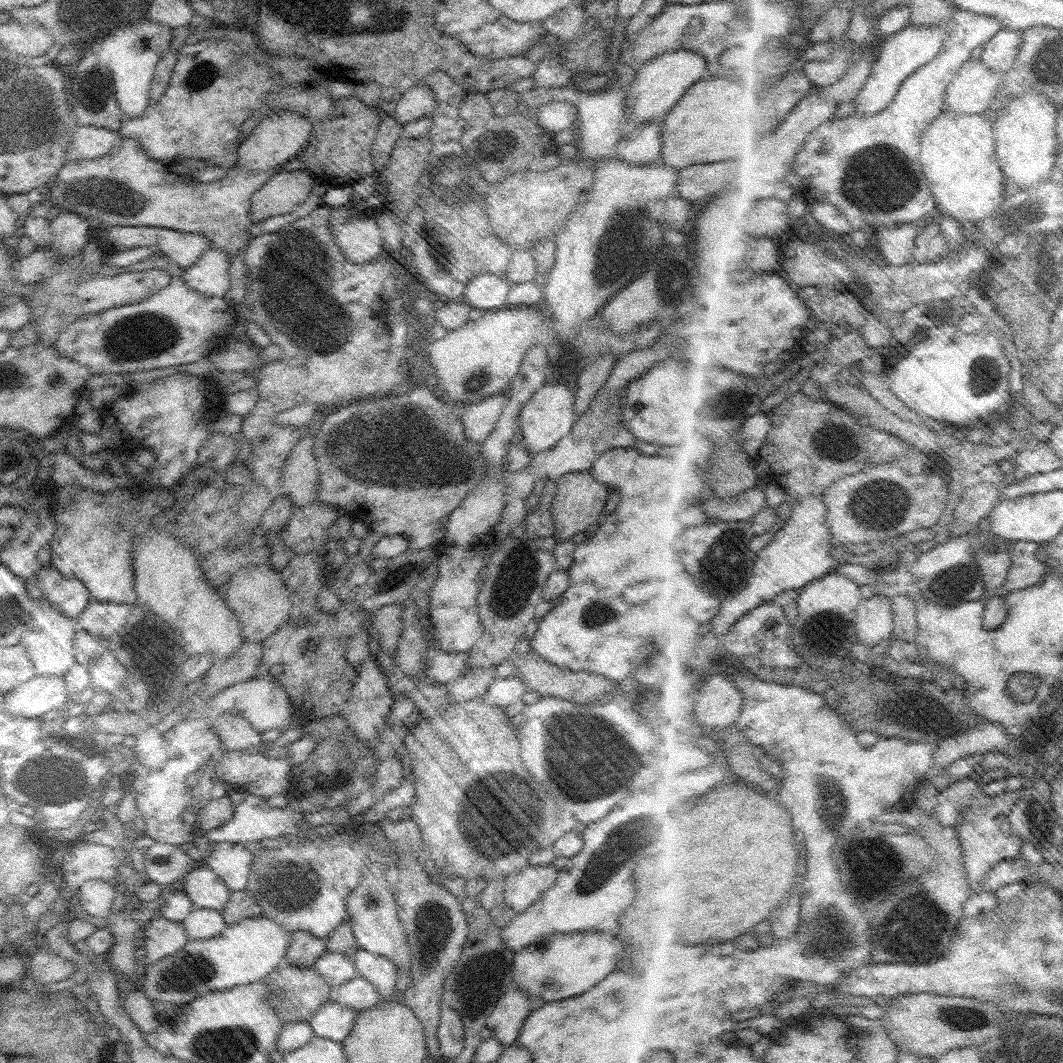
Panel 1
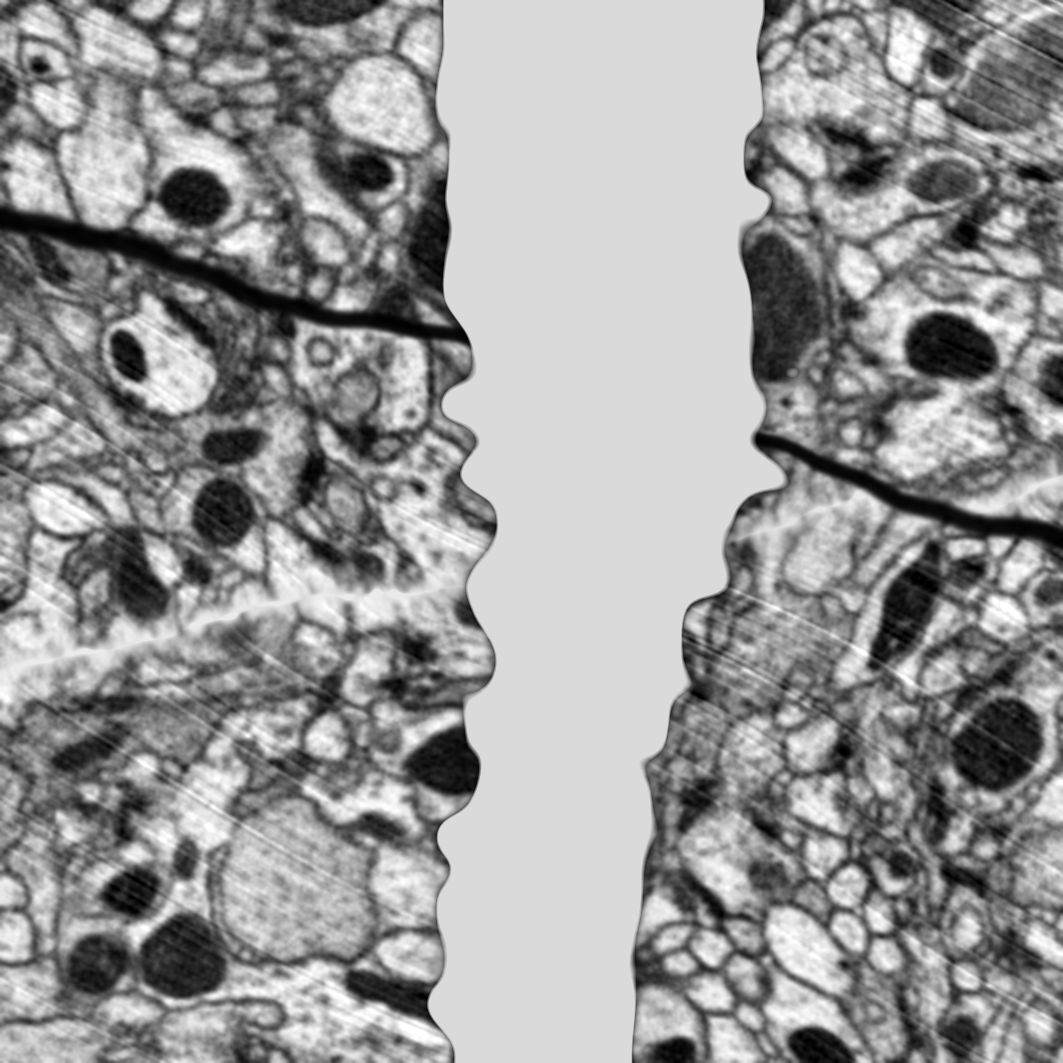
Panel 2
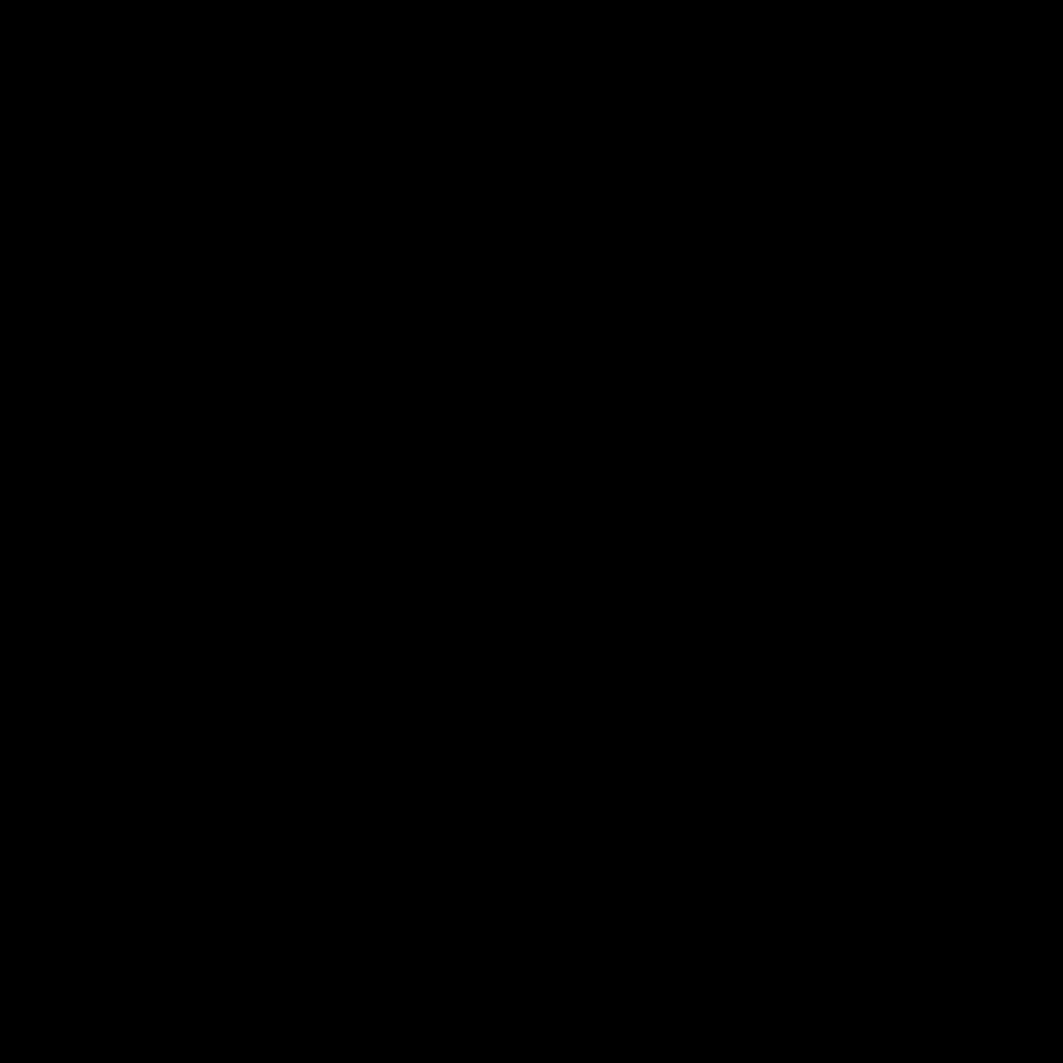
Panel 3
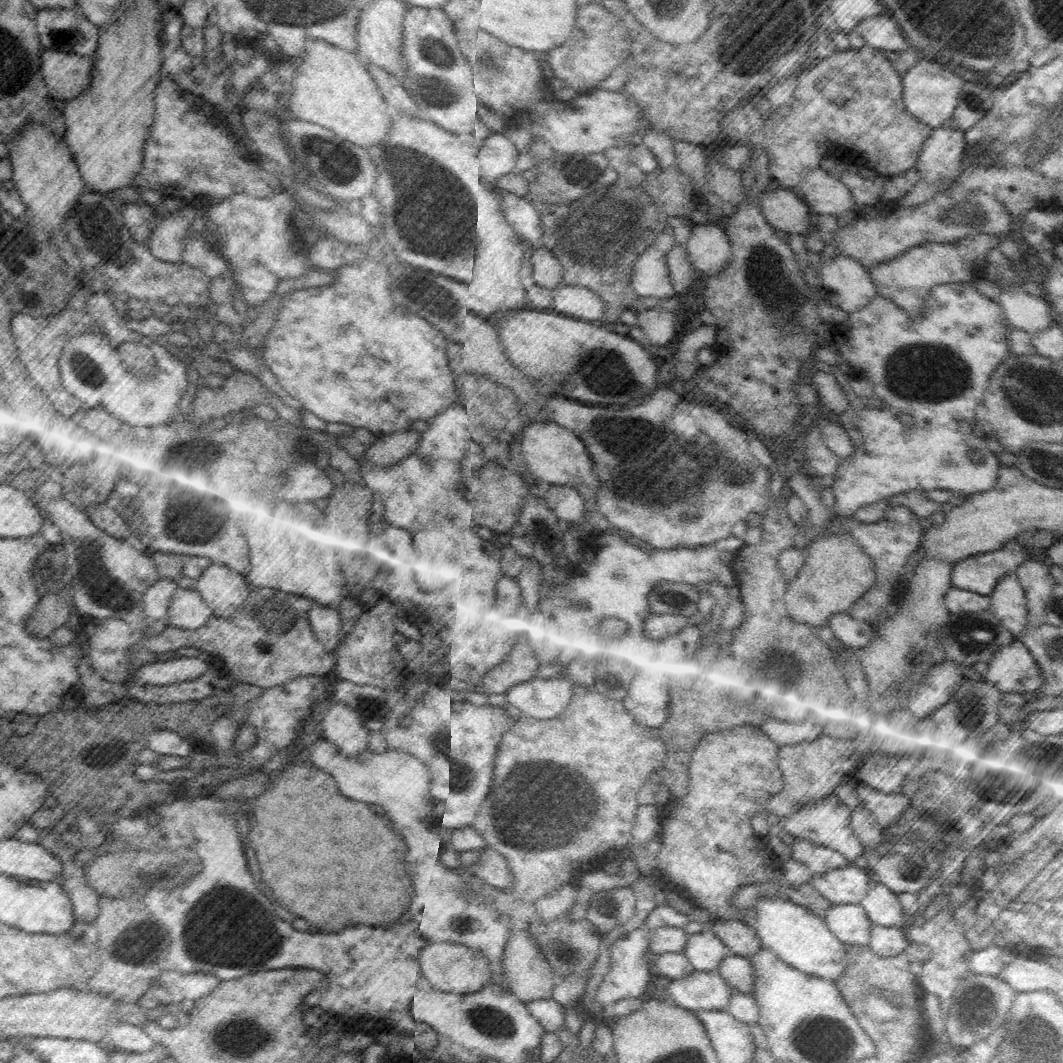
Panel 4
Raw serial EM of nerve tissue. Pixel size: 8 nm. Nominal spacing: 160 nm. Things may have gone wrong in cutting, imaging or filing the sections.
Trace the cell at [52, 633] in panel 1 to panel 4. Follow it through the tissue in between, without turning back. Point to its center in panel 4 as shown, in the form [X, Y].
[1038, 585]

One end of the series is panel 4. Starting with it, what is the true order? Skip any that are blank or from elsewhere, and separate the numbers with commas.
4, 2, 1

